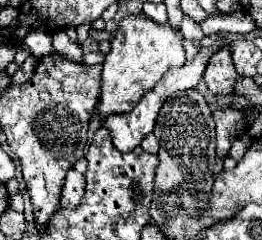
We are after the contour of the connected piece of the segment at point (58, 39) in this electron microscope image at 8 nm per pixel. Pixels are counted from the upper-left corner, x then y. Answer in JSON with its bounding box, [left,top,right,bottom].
[52,31,84,61]

